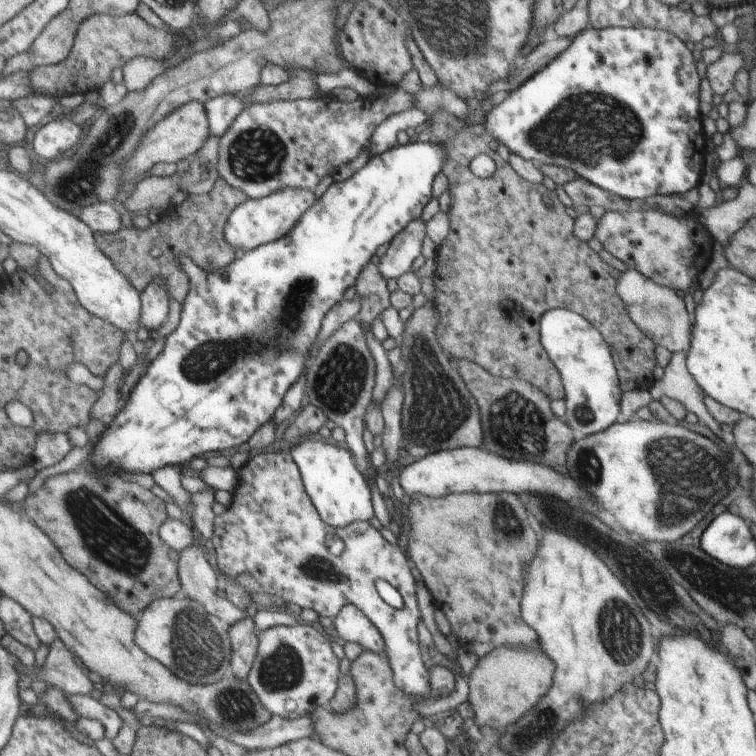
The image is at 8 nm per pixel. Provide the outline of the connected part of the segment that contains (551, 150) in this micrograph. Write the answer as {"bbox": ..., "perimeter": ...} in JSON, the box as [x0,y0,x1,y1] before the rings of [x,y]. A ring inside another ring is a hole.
{"bbox":[483,26,707,200],"perimeter":[[[590,26],[581,30],[558,56],[555,56],[543,70],[530,76],[521,83],[517,89],[499,104],[495,104],[483,121],[485,130],[484,139],[493,138],[497,144],[502,144],[507,150],[517,154],[523,160],[529,160],[541,165],[563,166],[571,169],[576,177],[587,180],[593,186],[601,187],[607,192],[625,200],[641,200],[655,194],[685,194],[693,186],[697,186],[697,180],[701,176],[701,166],[705,166],[707,150],[703,148],[703,140],[699,140],[701,132],[701,118],[699,118],[699,76],[695,72],[695,62],[691,58],[691,52],[681,40],[661,29],[648,27],[617,27],[594,30]],[[695,122],[695,138],[687,132],[687,124]]]}

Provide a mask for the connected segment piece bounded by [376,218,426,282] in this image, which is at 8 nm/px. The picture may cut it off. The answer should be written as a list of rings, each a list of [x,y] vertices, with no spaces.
[[[421,218],[411,220],[400,232],[397,232],[382,258],[378,258],[379,276],[385,282],[397,279],[410,271],[413,260],[419,256],[425,233],[425,223]]]

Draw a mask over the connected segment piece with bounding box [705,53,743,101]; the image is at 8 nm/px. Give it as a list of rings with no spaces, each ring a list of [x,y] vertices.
[[[723,53],[716,62],[707,66],[705,76],[716,101],[732,88],[735,74],[741,68],[743,58],[738,53]]]

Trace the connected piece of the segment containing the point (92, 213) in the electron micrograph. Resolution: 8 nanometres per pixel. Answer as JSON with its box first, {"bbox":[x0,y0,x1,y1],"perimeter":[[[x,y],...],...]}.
{"bbox":[76,201,123,233],"perimeter":[[[97,201],[81,207],[76,214],[93,229],[94,232],[108,233],[120,232],[123,222],[119,212],[112,206],[111,201]]]}

